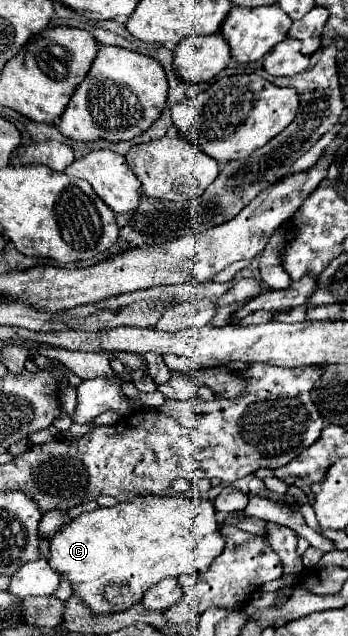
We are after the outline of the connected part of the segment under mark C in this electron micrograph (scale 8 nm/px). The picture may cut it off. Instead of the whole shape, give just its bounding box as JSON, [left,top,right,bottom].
[49,497,225,613]

